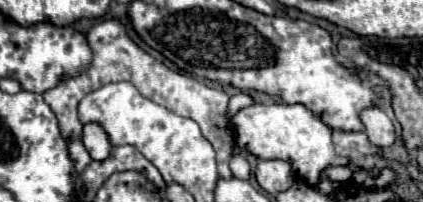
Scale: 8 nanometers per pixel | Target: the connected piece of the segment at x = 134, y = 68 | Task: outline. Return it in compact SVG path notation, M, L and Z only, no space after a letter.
M105 20L105 22L95 24L87 34L87 42L93 50L93 62L91 62L89 70L79 78L63 80L57 88L51 88L43 94L45 102L51 106L51 110L55 112L55 116L59 120L59 130L65 140L81 140L83 138L83 124L77 118L77 104L85 94L97 90L99 86L105 86L107 82L127 80L145 98L151 98L151 102L161 104L179 116L187 116L187 118L195 120L201 126L203 136L213 144L213 148L217 152L219 176L225 180L233 178L233 174L229 170L229 160L233 156L235 130L227 118L229 96L223 90L209 88L209 86L205 86L205 82L197 80L193 76L183 76L183 74L171 72L161 62L153 60L149 54L145 54L137 44L133 44L129 40L129 36L125 34L125 28L121 26L119 20Z

